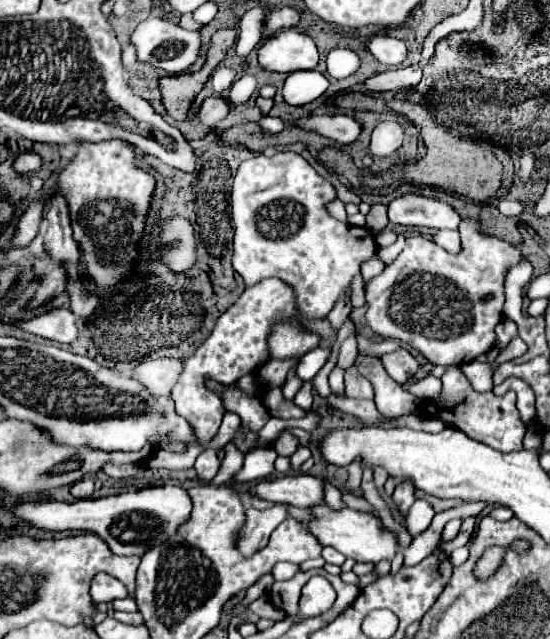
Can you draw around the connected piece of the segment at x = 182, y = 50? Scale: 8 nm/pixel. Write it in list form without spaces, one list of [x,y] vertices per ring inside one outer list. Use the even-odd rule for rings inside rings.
[[[148,17],[146,21],[142,21],[132,35],[132,43],[136,47],[136,59],[138,61],[160,67],[160,69],[168,71],[170,75],[180,75],[190,65],[194,65],[198,55],[200,55],[200,47],[202,47],[200,31],[182,29],[178,23],[162,19],[162,17]]]

